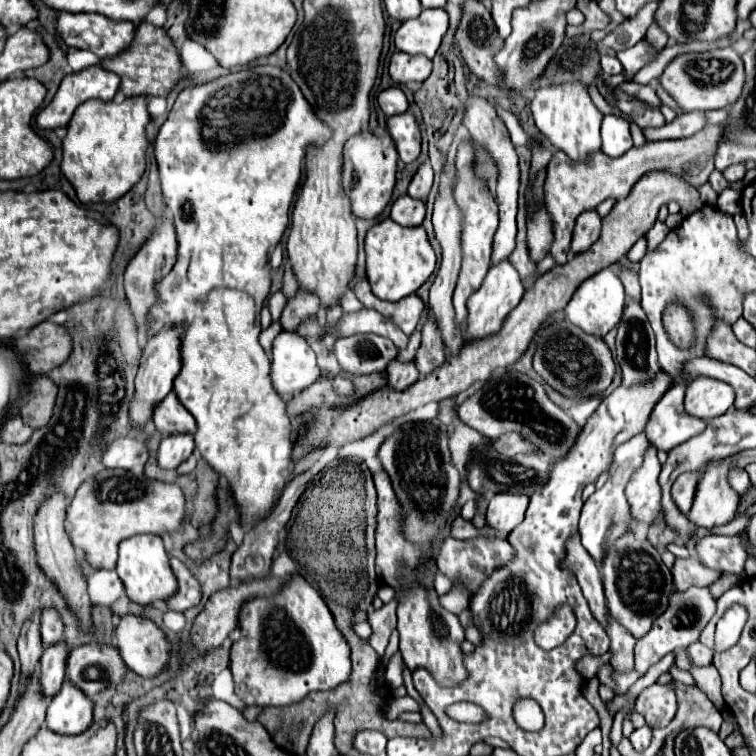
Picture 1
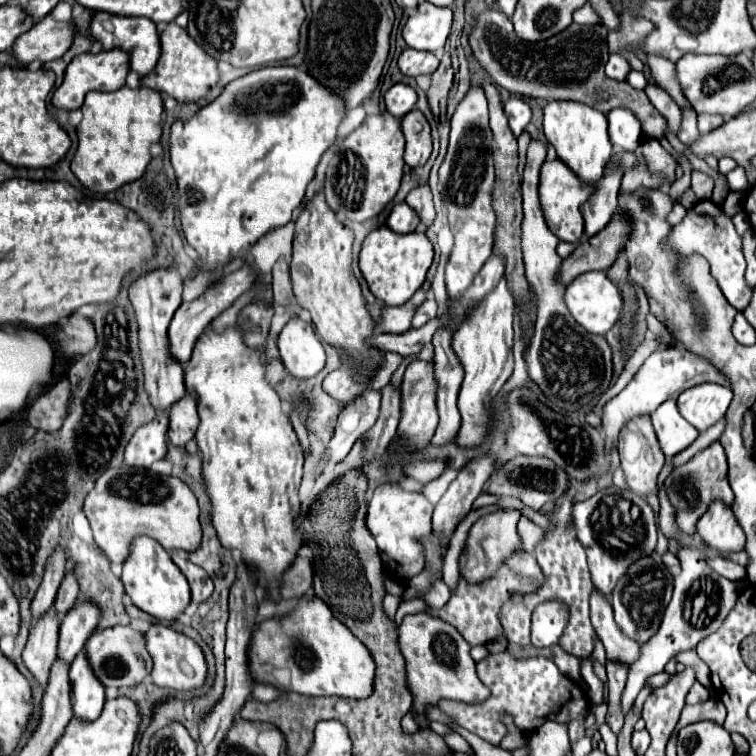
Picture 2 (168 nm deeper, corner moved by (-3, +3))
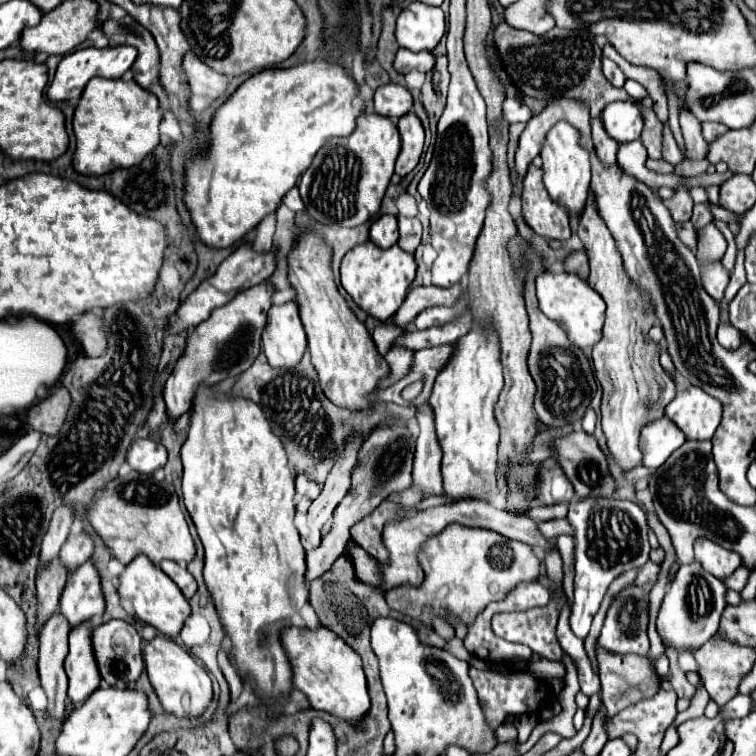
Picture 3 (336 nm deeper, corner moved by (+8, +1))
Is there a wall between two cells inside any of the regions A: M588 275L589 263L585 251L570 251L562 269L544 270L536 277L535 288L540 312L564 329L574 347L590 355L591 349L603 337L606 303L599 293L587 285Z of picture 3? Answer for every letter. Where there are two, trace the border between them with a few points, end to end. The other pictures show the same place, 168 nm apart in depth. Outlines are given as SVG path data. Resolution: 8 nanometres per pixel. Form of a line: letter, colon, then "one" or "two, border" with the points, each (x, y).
A: two, border (562, 269), (573, 271), (586, 280)

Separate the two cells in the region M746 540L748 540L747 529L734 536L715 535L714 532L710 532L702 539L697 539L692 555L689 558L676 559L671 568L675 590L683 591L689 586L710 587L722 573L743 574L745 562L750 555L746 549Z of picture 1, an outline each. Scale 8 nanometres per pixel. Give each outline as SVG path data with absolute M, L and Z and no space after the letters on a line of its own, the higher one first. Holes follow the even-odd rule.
M745 529L738 535L708 535L697 539L692 554L696 555L708 569L718 570L720 573L743 574L745 562L749 558L745 541L748 531Z
M696 555L676 559L671 568L675 590L683 591L689 586L710 587L722 576L718 570L708 569Z

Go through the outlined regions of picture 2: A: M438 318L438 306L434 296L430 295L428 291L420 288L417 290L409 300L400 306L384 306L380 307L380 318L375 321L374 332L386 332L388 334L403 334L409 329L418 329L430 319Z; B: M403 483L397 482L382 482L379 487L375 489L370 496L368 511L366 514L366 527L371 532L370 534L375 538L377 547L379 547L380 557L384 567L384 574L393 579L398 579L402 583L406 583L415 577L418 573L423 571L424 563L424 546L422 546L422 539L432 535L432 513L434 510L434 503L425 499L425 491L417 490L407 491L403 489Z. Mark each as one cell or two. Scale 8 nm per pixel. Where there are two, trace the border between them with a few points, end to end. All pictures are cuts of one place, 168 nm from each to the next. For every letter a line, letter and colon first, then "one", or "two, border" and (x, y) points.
A: two, border (429, 293), (415, 310), (411, 319), (412, 327)
B: one

